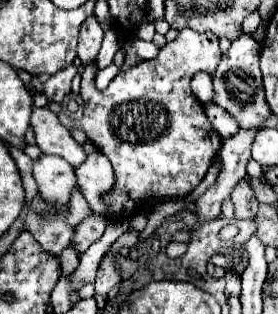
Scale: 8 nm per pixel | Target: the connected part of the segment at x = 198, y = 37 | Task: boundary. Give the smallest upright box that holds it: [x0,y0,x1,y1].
[60,28,222,220]

